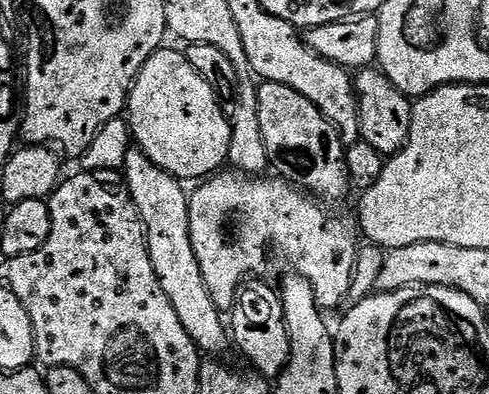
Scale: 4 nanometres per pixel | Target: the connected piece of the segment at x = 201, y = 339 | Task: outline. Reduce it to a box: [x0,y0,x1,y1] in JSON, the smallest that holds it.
[123,148,231,356]

